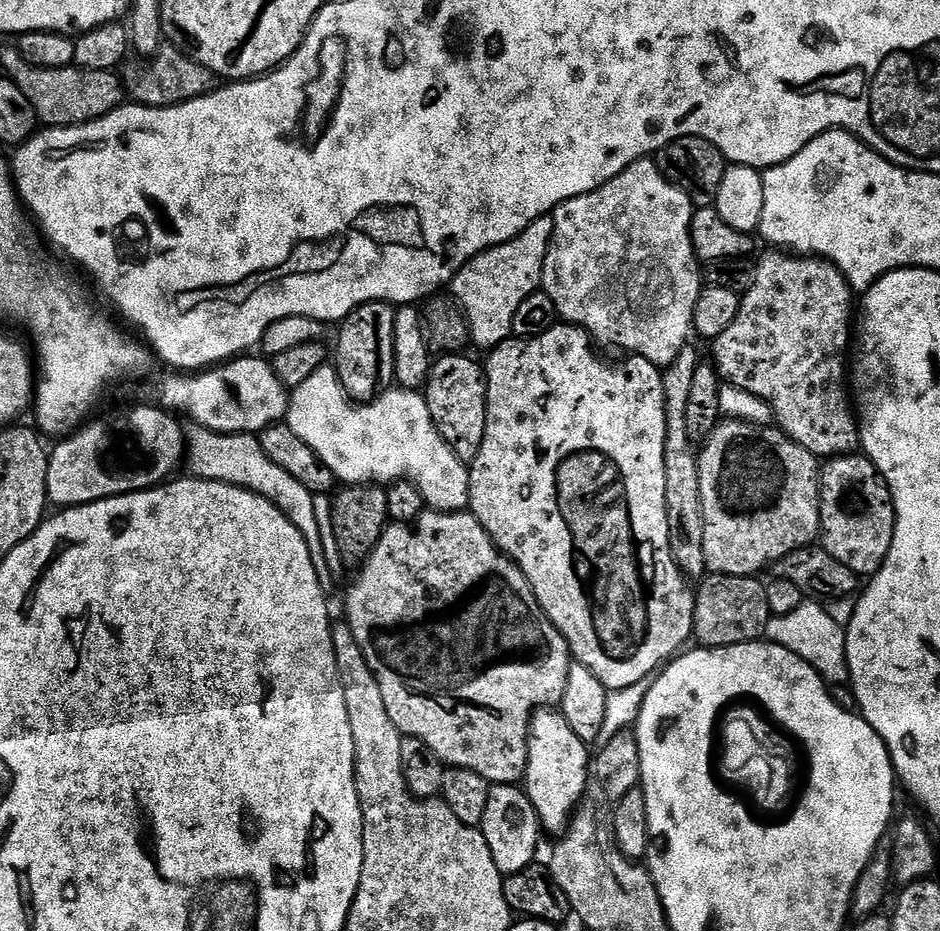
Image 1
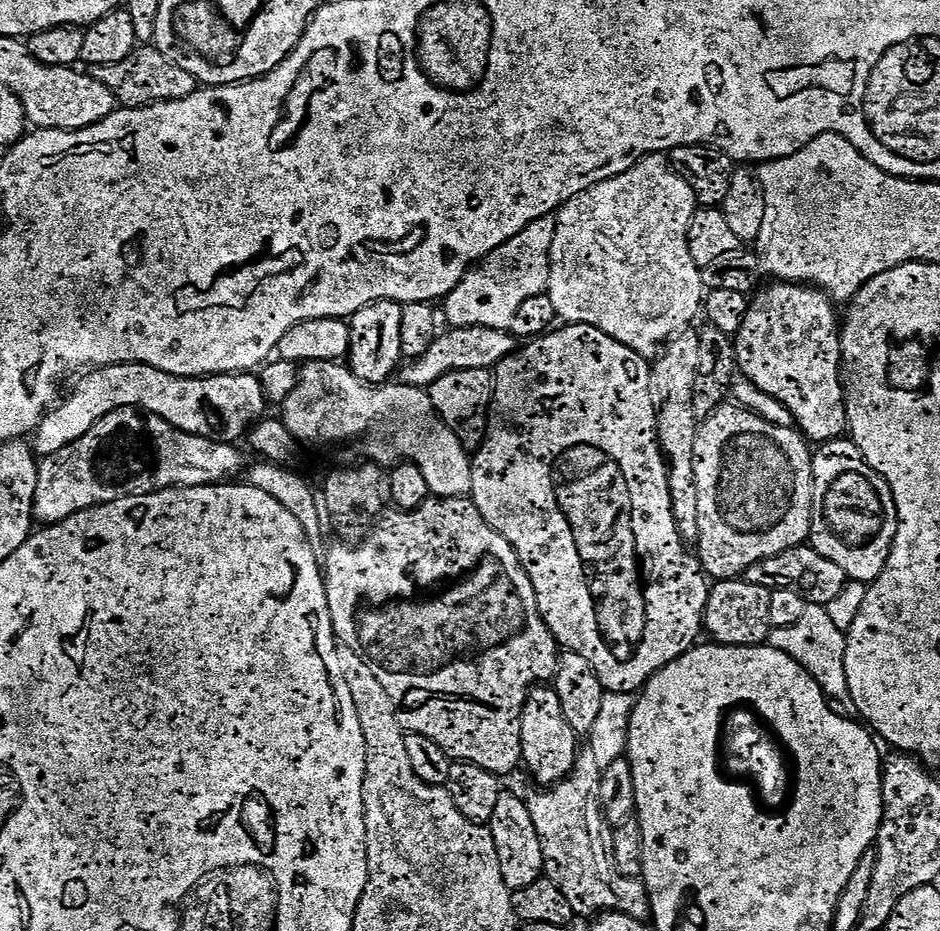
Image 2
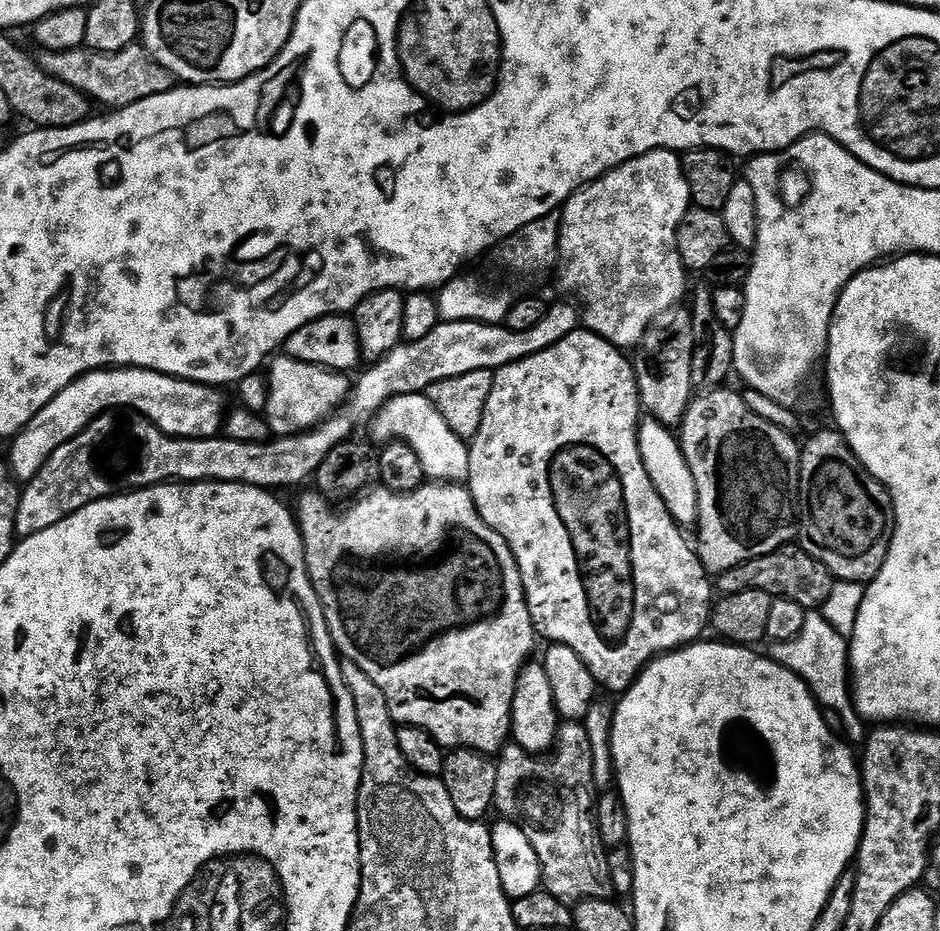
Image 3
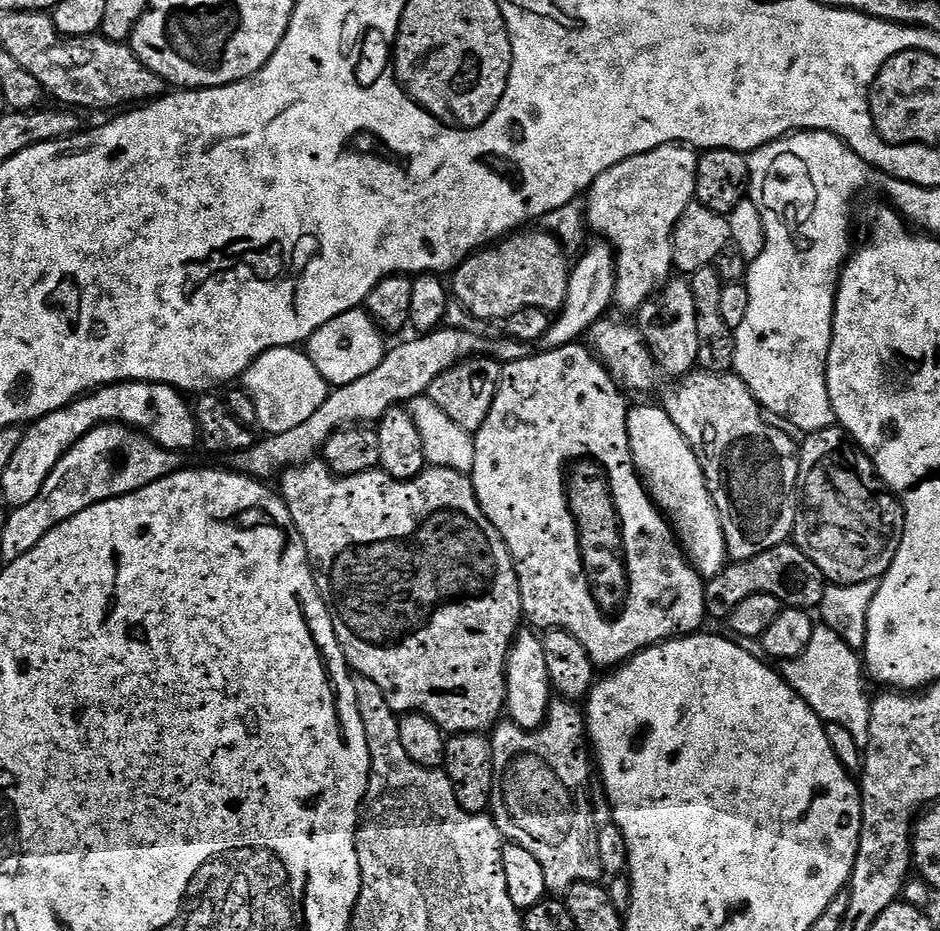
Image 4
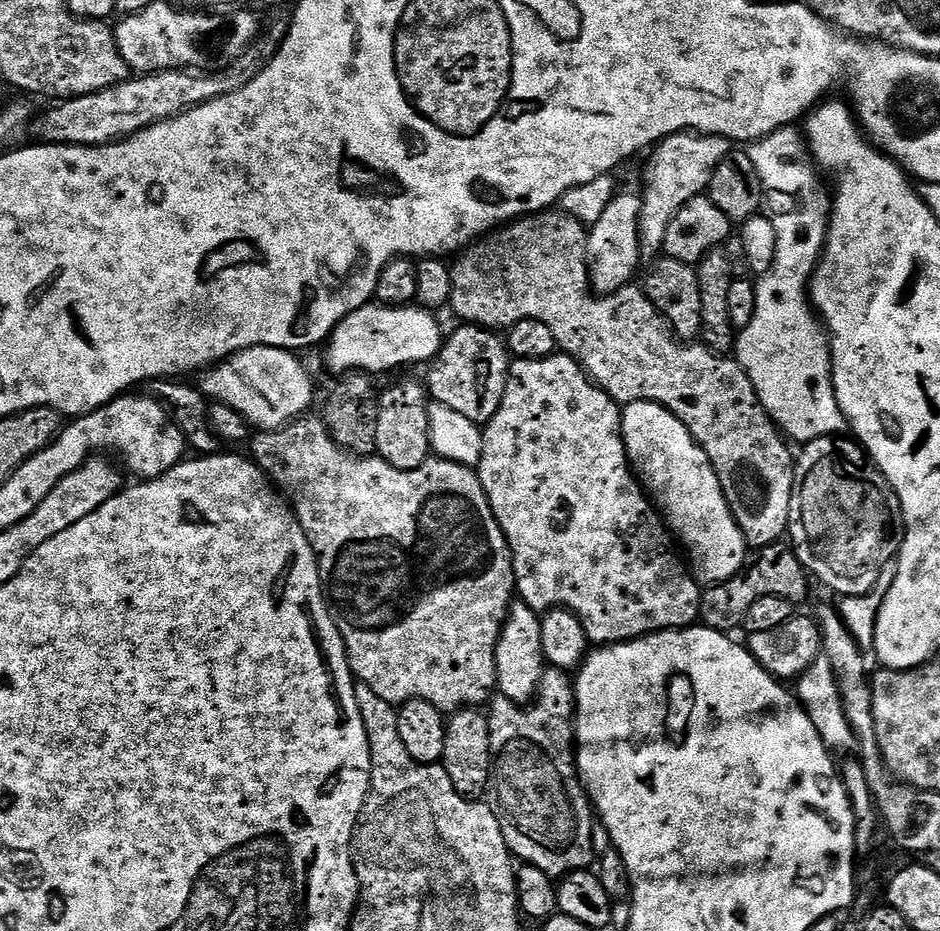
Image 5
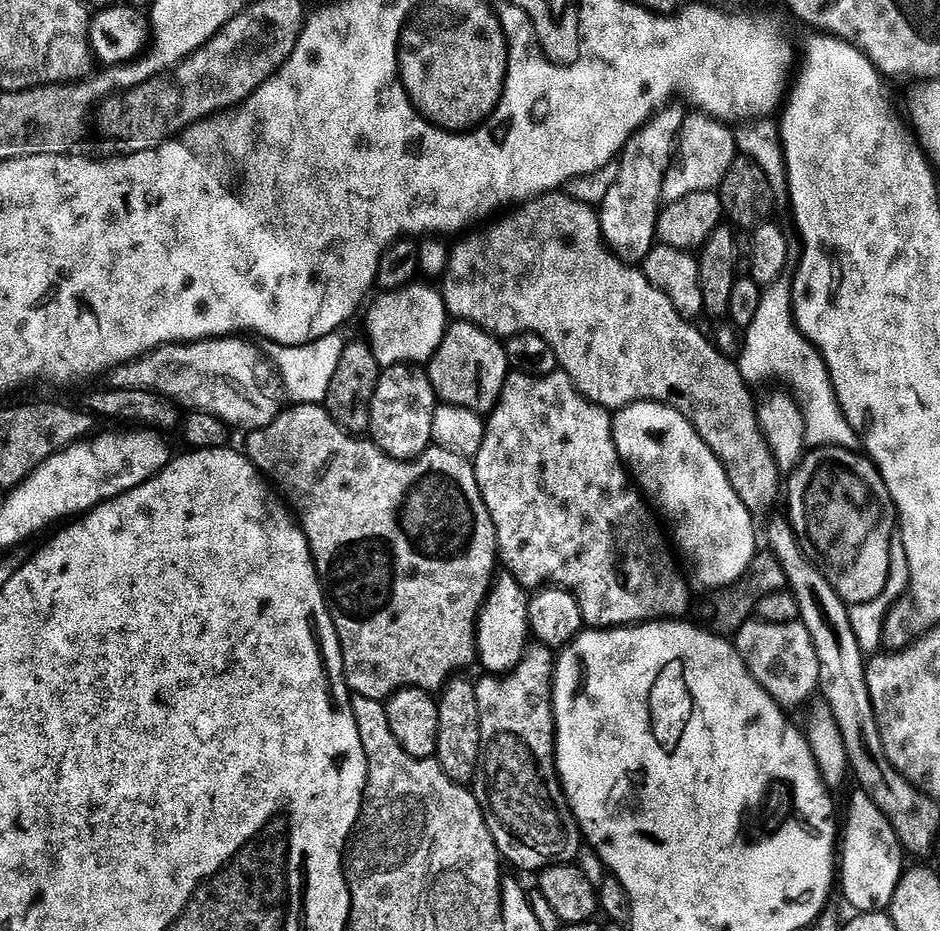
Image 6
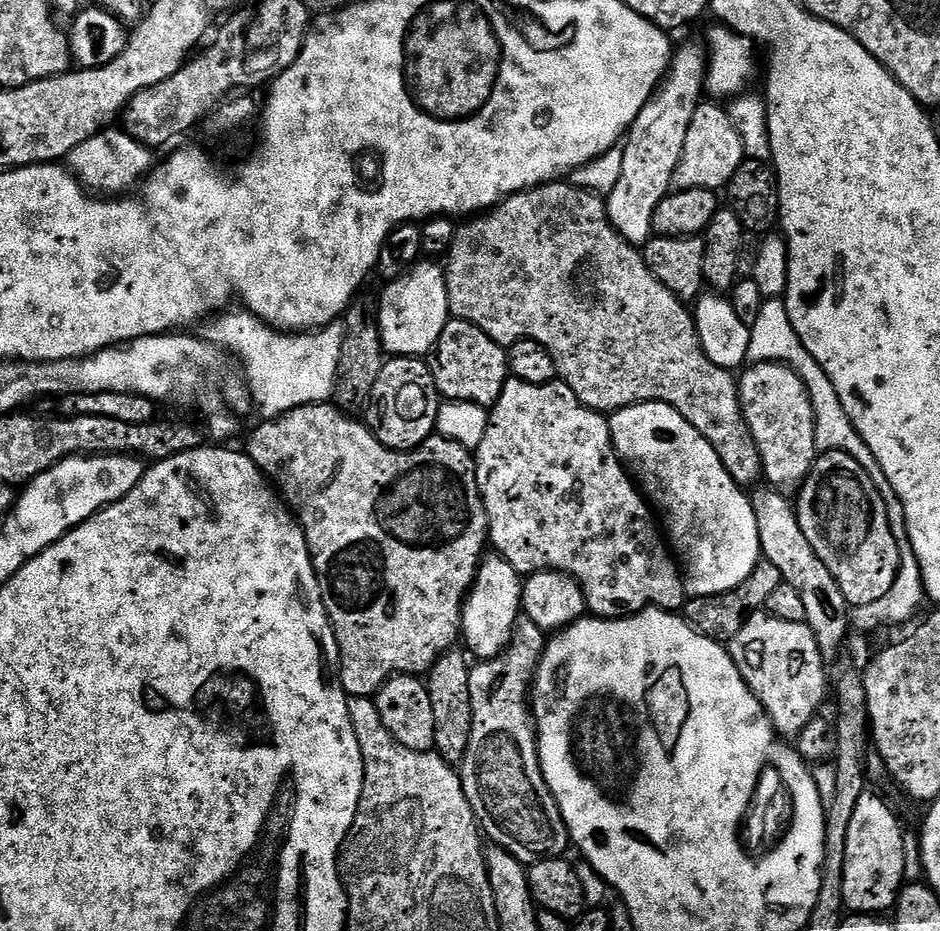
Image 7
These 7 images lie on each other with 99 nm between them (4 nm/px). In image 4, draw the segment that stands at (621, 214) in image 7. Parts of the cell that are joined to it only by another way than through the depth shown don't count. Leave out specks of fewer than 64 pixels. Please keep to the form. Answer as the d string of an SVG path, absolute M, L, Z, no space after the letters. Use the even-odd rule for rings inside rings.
M607 242L589 243L587 247L579 253L580 261L571 265L568 282L569 287L566 290L566 298L559 312L555 313L552 325L546 330L546 334L538 342L541 349L561 348L567 344L577 343L585 334L589 332L598 323L609 315L608 307L613 307L616 299L616 254L612 251L612 245Z

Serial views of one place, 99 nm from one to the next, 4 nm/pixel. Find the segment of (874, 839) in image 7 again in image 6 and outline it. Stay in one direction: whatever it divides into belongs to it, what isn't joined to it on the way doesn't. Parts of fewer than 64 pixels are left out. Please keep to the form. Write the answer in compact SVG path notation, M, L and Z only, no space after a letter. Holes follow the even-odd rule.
M855 789L848 804L846 824L842 826L840 844L840 887L853 911L880 912L889 909L896 886L904 871L906 861L903 848L894 828L882 810L875 806L870 796Z

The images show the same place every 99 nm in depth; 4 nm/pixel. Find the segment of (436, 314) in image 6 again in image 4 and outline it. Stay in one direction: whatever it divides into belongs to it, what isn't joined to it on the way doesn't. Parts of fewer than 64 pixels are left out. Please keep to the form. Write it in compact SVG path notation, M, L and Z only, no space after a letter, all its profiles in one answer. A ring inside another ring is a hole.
M353 310L338 314L326 326L314 330L314 334L306 342L306 351L310 362L318 366L318 374L326 378L332 388L341 388L350 382L358 382L365 374L370 374L378 362L382 362L386 351L385 333L378 327L376 321L368 317L363 310Z

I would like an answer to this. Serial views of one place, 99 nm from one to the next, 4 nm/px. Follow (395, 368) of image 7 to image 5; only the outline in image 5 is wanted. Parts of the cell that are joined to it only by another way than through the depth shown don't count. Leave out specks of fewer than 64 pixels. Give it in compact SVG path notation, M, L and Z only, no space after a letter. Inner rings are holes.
M400 380L379 393L378 442L375 455L398 470L418 470L430 458L430 397L425 385L416 380Z

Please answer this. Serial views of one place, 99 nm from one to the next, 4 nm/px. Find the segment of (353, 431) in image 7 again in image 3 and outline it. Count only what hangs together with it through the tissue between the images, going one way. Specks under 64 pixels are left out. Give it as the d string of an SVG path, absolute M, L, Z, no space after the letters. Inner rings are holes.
M425 482L417 492L392 492L389 488L380 486L361 495L355 502L341 507L344 508L341 512L323 492L311 491L301 498L300 505L295 505L294 515L304 539L308 573L320 599L337 653L345 660L358 662L358 666L362 666L362 670L366 670L366 674L370 674L370 678L378 682L378 690L386 694L390 714L397 725L426 730L445 750L469 748L491 757L503 752L512 734L512 707L518 678L525 664L533 659L532 651L536 648L538 637L530 618L520 568L516 565L514 554L503 538L490 530L490 526L486 526L467 487L464 484Z

